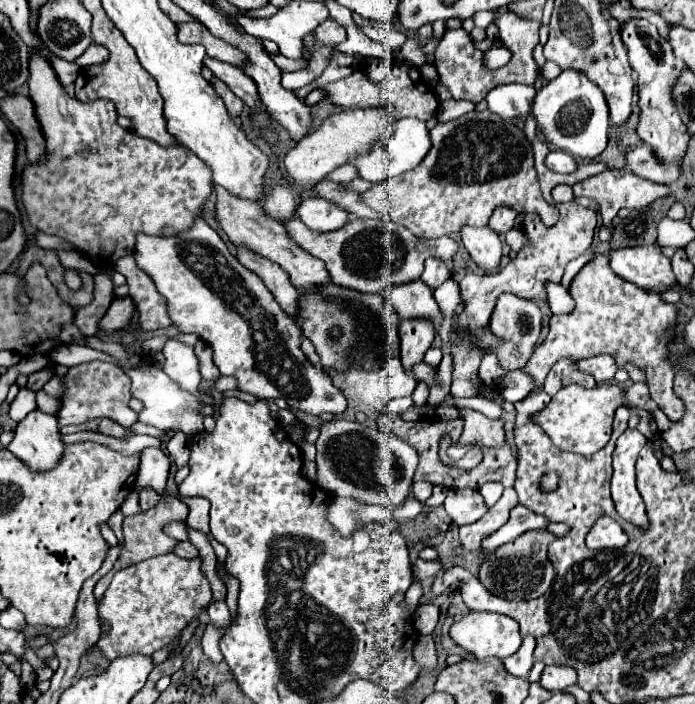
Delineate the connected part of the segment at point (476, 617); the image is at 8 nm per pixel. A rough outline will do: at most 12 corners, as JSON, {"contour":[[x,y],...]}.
{"contour":[[470,611],[450,639],[476,659],[506,659],[520,649],[518,623]]}

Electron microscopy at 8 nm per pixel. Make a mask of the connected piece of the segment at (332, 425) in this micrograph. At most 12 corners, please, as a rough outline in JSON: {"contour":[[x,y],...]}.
{"contour":[[344,419],[320,427],[316,485],[396,507],[416,451]]}

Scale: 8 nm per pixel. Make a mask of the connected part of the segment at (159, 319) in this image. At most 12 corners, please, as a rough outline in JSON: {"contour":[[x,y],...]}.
{"contour":[[134,257],[116,261],[142,329],[170,325],[166,301]]}

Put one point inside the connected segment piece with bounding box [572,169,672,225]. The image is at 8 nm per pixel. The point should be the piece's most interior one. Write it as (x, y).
(615, 188)

